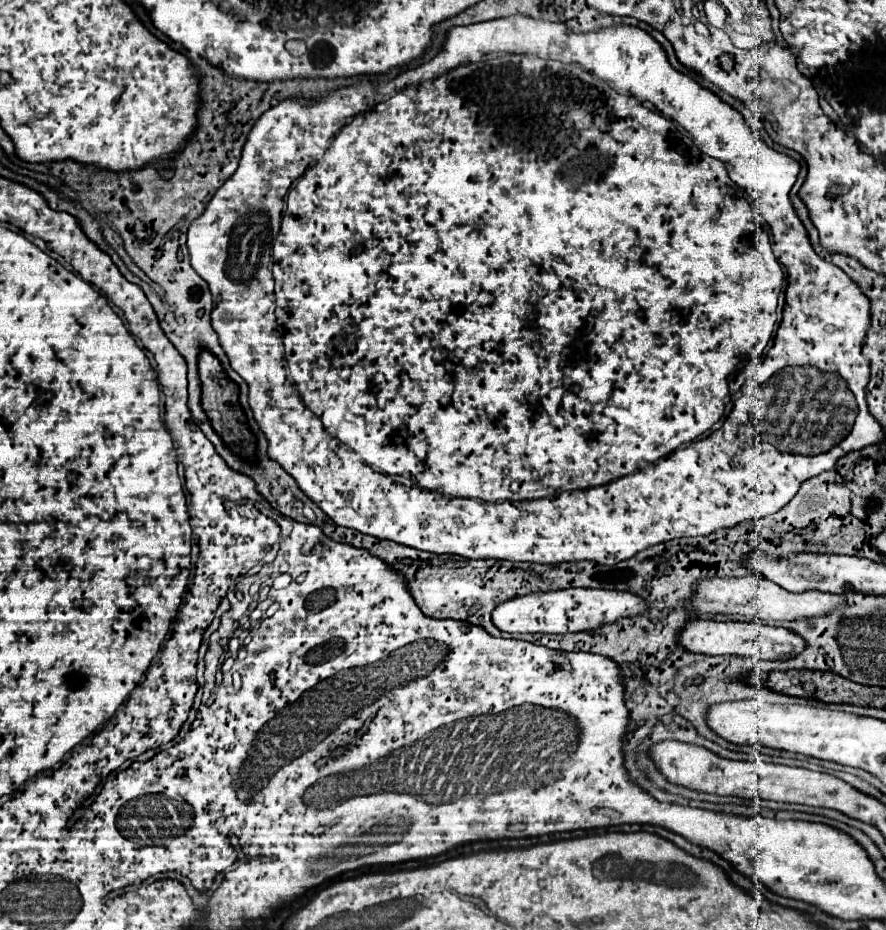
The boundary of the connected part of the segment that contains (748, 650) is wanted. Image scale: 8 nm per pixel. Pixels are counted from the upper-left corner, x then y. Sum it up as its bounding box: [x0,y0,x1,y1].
[678,618,806,660]

